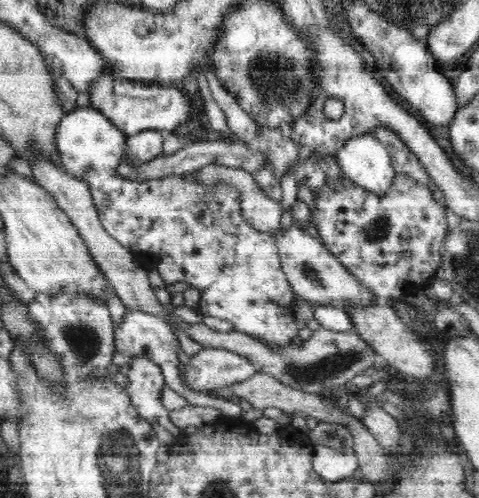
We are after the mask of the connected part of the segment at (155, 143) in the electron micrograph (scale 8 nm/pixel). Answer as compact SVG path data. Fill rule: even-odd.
M144 131L142 133L132 134L127 137L125 154L132 160L132 166L146 164L148 160L154 160L163 154L163 134L160 131Z

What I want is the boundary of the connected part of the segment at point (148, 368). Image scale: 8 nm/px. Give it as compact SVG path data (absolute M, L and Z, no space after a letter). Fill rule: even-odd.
M132 357L129 367L127 387L132 406L135 406L140 416L152 425L158 423L170 434L178 436L183 430L170 421L170 417L164 418L161 390L166 385L161 368L144 357Z

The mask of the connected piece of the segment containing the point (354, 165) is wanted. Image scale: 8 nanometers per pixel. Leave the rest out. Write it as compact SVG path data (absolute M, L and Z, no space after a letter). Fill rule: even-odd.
M373 134L349 138L336 159L349 181L374 194L385 194L396 178L388 149Z

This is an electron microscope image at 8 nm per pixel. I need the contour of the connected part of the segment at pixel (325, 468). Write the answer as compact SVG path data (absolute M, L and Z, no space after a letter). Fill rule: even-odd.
M323 445L314 447L313 472L325 482L340 482L358 475L359 462L353 447L332 448Z

